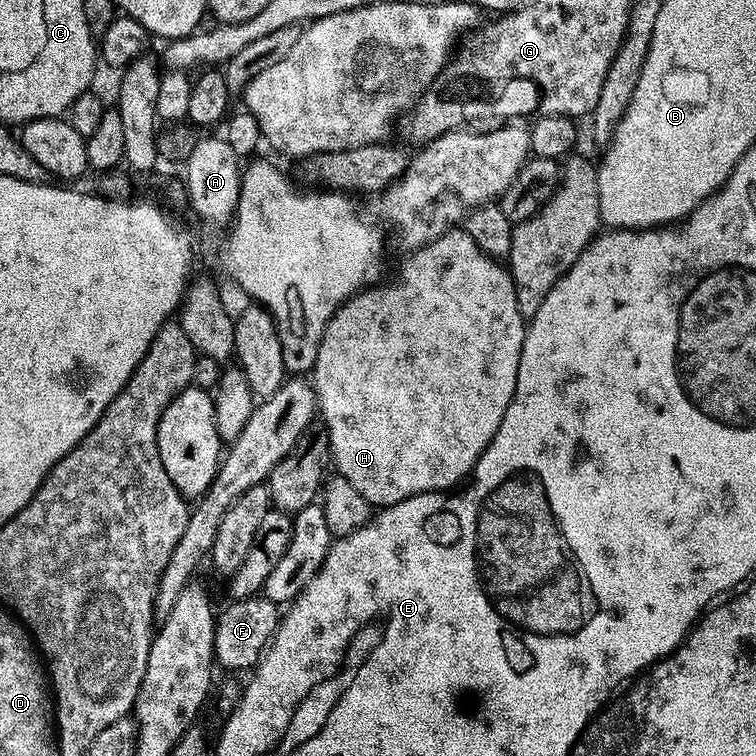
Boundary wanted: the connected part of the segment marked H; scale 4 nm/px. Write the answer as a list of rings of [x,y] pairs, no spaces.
[[[450,230],[437,240],[415,249],[409,256],[412,257],[401,266],[400,273],[389,284],[380,282],[357,292],[335,312],[322,334],[316,367],[310,373],[318,416],[319,419],[324,419],[323,427],[326,429],[331,463],[335,471],[346,478],[346,482],[350,482],[350,486],[354,486],[354,490],[358,490],[358,494],[362,494],[368,504],[377,509],[389,508],[391,504],[414,498],[423,492],[455,489],[455,484],[467,472],[469,475],[475,469],[478,458],[484,453],[486,446],[490,446],[494,434],[498,434],[498,426],[502,426],[502,418],[506,414],[506,406],[510,406],[510,398],[514,398],[518,382],[518,362],[526,331],[526,318],[518,310],[512,273],[499,259],[492,259],[484,253],[464,230]]]

